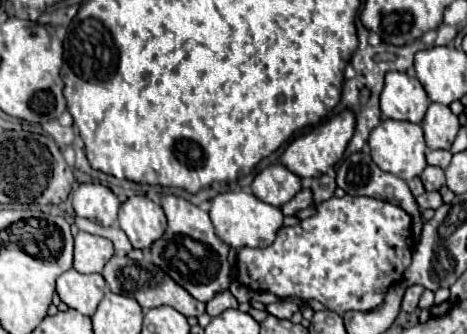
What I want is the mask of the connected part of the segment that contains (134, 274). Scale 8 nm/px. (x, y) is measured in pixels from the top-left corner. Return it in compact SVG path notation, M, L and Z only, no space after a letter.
M112 256L110 262L102 270L102 276L104 276L110 292L134 298L142 306L144 312L148 312L150 308L158 308L158 306L166 304L166 306L176 308L180 314L184 314L188 318L188 316L200 316L206 310L206 306L202 302L198 302L196 298L190 298L190 294L180 284L176 284L162 268L154 266L152 260L148 260L148 258L138 262L138 260L132 260L128 256Z

